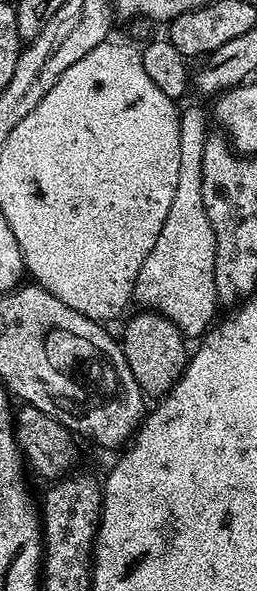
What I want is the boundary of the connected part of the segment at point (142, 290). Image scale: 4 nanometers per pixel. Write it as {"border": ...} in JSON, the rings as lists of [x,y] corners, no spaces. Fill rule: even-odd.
{"border":[[[199,107],[182,108],[179,116],[181,169],[177,173],[177,190],[173,192],[165,225],[161,225],[161,237],[157,237],[153,253],[145,257],[141,273],[137,273],[133,296],[140,308],[156,311],[173,321],[173,325],[191,341],[206,335],[216,322],[215,307],[219,303],[215,284],[217,237],[213,225],[209,225],[209,213],[205,213],[205,197],[201,197],[201,165],[205,165],[205,145],[209,138],[207,119],[209,123],[208,112],[206,115]]]}

